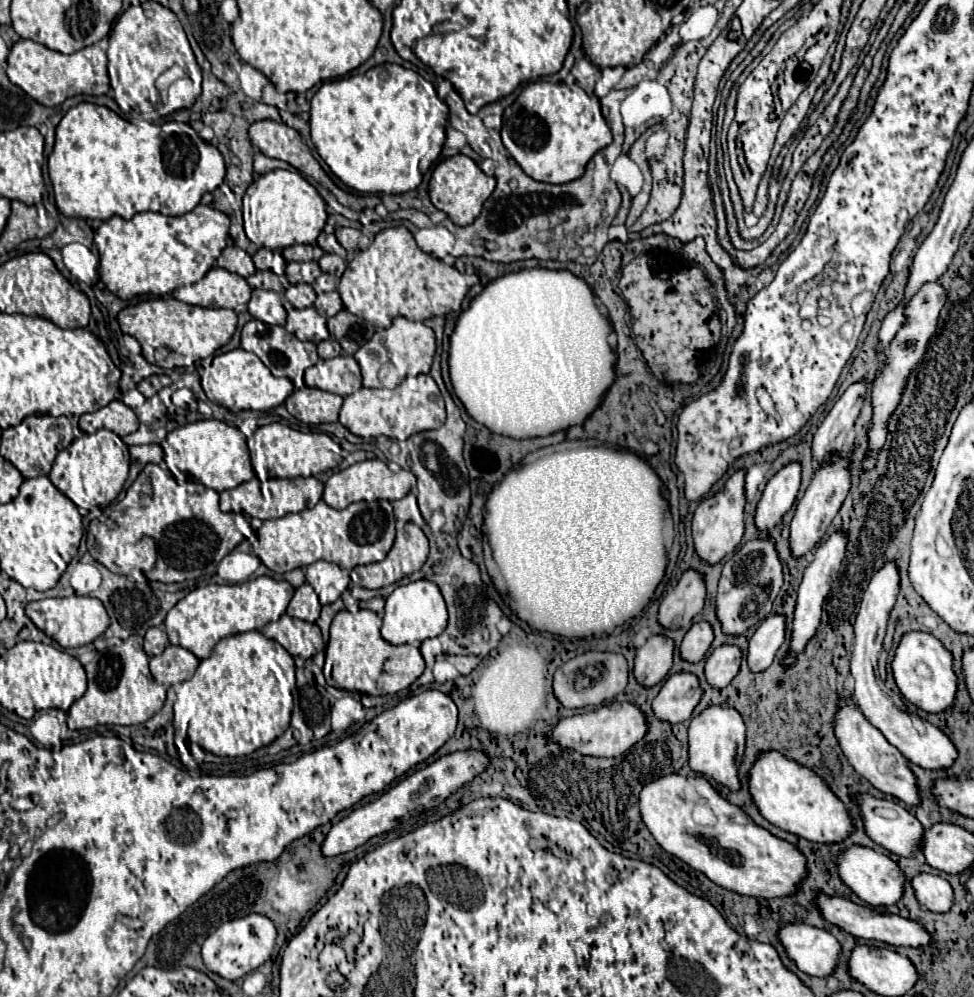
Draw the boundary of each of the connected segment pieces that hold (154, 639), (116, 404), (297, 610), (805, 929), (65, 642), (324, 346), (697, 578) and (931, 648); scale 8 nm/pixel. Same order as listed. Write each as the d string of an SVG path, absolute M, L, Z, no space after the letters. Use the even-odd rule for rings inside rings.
M159 627L147 629L147 633L145 633L145 653L149 657L161 655L163 649L167 647L167 643L169 643L169 639L167 639L167 633L163 629L159 629Z
M111 401L107 407L95 411L95 413L85 413L79 419L79 429L85 433L93 433L97 429L109 429L117 433L119 437L125 437L133 431L137 431L139 421L137 415L133 413L131 407L127 407L121 401Z
M303 583L301 587L295 589L295 595L287 607L287 615L315 623L321 613L321 603L309 583Z
M797 923L781 927L779 939L789 957L795 961L797 969L803 973L829 977L837 969L841 947L829 931Z
M71 595L65 599L41 599L27 605L29 619L51 639L55 639L61 647L81 647L93 643L99 635L109 627L109 615L95 597L79 597Z
M327 339L327 341L319 343L317 349L319 349L321 359L333 359L333 357L341 355L341 345L335 339Z
M687 569L677 587L665 595L659 605L659 623L667 629L689 627L691 619L703 609L705 577L695 569Z
M915 631L901 639L893 659L893 677L903 697L927 713L943 713L955 703L957 675L953 669L953 655L931 633Z

